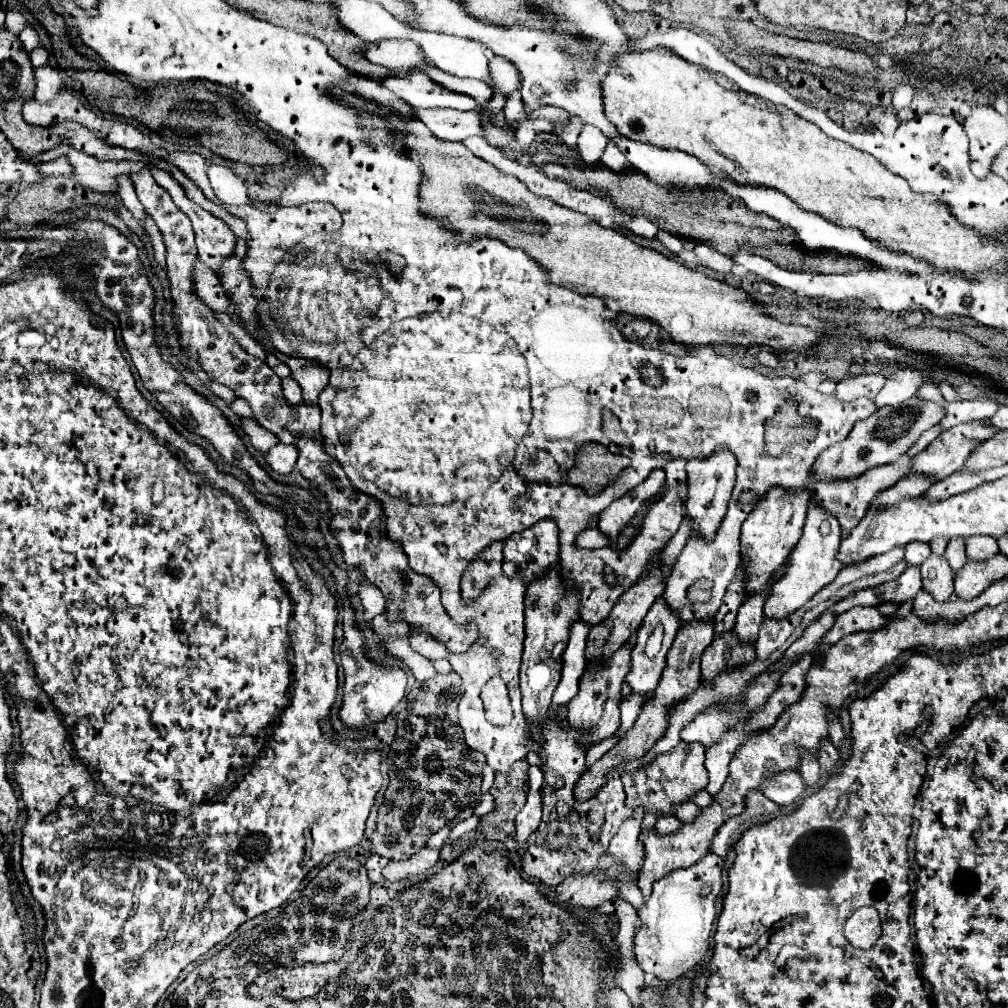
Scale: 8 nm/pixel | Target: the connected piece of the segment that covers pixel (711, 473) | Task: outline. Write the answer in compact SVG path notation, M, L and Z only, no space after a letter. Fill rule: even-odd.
M719 449L713 457L707 457L705 461L687 461L687 499L685 499L685 517L691 519L693 533L701 533L703 539L711 541L727 513L727 503L731 499L731 489L735 481L735 469L737 459L727 451Z

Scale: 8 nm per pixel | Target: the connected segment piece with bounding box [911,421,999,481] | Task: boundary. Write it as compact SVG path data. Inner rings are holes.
M981 421L955 425L943 431L927 449L913 457L911 473L929 475L935 481L941 481L959 471L971 449L975 449L975 445L979 445L985 437L991 437L993 433L999 433L999 429Z

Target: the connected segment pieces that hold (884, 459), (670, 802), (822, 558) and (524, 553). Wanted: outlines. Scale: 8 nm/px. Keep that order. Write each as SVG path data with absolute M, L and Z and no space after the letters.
M911 397L909 401L901 403L899 407L883 407L879 411L875 411L871 417L857 421L845 441L831 445L817 457L817 461L811 469L813 479L821 479L821 481L855 479L873 467L893 463L899 459L899 455L909 451L909 447L919 439L919 435L923 431L937 425L943 415L945 415L943 407L939 407L931 401L921 401L917 397Z
M679 743L675 749L671 749L669 753L663 753L661 757L657 757L653 761L653 765L641 767L637 773L629 775L623 773L623 785L625 785L625 793L627 793L627 807L643 807L645 811L657 813L657 815L671 815L675 805L691 801L691 797L705 789L707 785L707 769L703 765L705 761L705 749L701 749L701 745L685 745Z
M809 505L807 519L803 525L803 535L797 547L793 549L793 553L789 555L789 565L783 577L771 585L769 597L763 605L763 615L767 619L777 619L777 621L785 619L797 609L801 609L819 589L829 585L843 567L835 559L839 545L841 545L841 527L837 525L837 521L833 521L833 517L825 513L825 509L817 509L817 505Z
M545 519L521 533L515 533L505 541L503 557L503 573L511 577L519 571L525 585L545 575L559 563L557 523L553 519Z

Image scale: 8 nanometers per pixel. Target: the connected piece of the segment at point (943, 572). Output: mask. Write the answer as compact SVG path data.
M931 555L921 565L921 577L923 577L923 589L935 601L947 601L951 597L955 573L953 569L949 569L949 563L943 557Z

